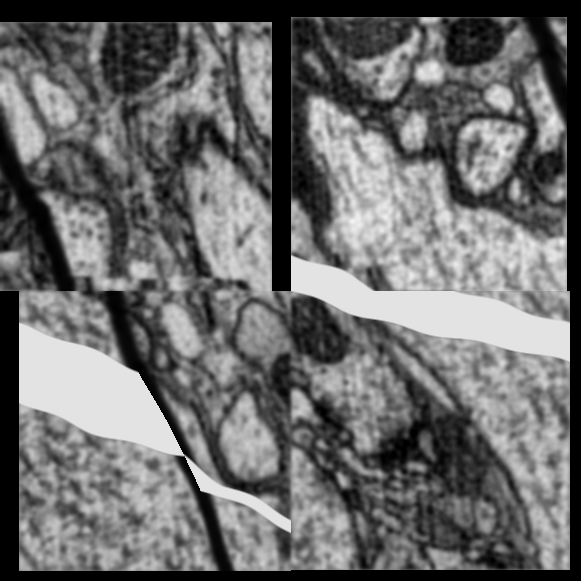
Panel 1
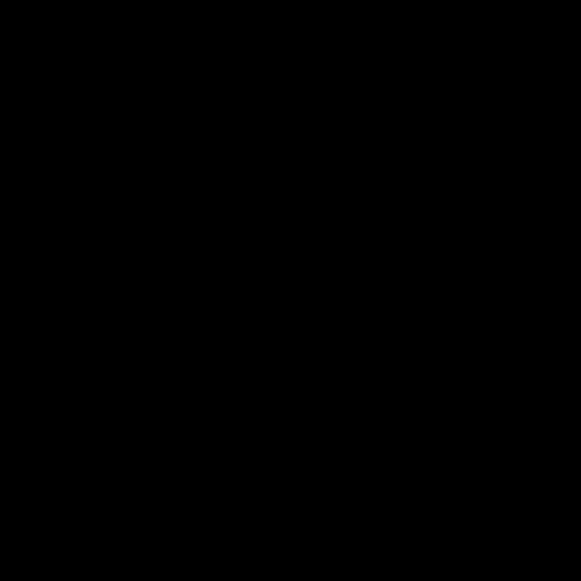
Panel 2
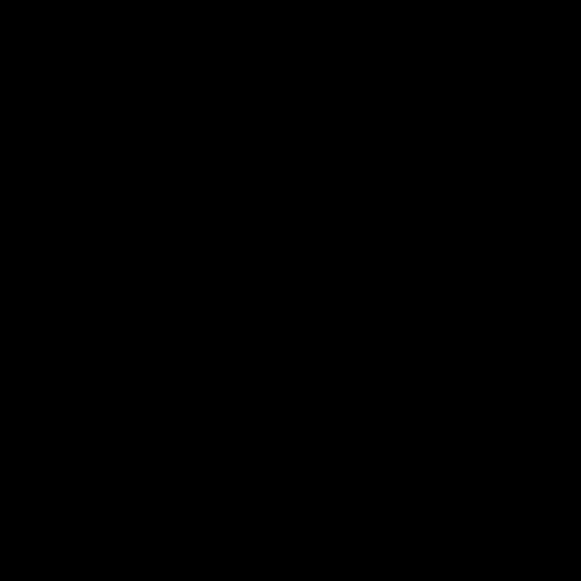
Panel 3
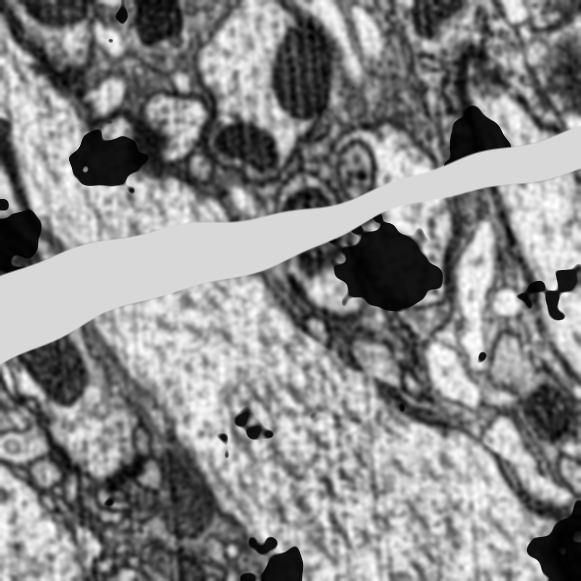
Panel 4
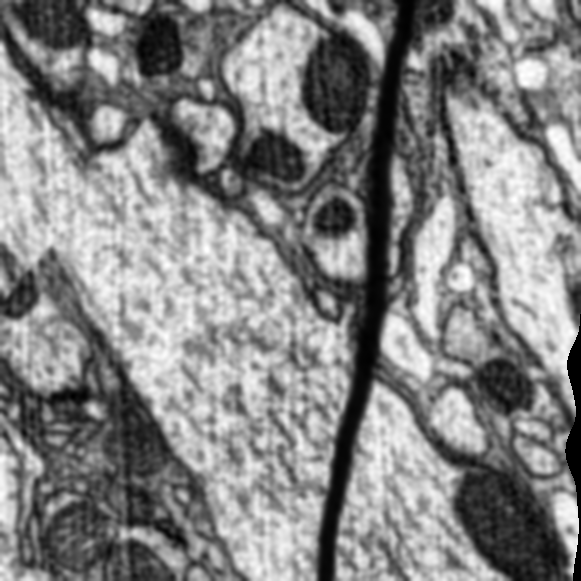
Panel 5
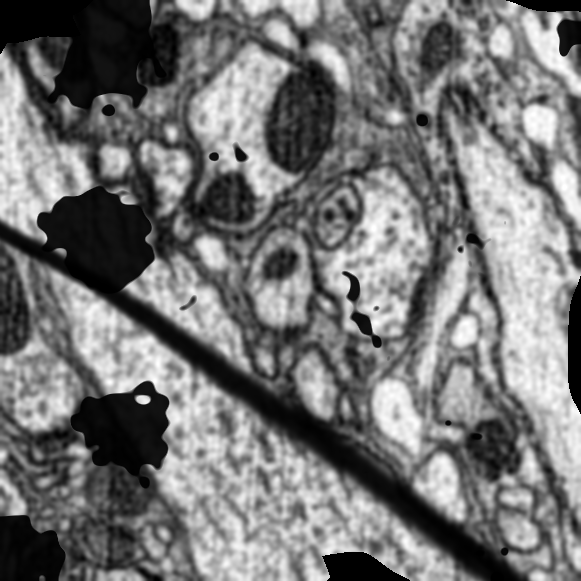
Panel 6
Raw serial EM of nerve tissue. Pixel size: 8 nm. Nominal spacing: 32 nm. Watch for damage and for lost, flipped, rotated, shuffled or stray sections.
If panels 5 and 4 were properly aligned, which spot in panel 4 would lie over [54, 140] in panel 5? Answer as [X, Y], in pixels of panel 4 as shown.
[61, 109]

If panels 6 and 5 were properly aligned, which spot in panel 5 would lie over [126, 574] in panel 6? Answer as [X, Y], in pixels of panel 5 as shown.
[149, 532]

